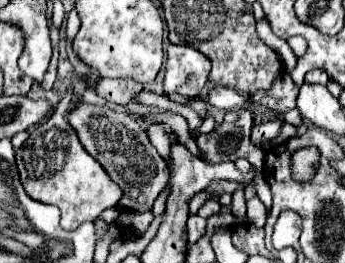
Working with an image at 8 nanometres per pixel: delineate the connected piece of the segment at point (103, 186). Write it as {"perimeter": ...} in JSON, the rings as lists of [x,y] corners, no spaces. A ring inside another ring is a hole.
{"perimeter":[[[60,91],[60,95],[62,101],[56,113],[48,121],[34,127],[26,143],[16,151],[16,165],[24,191],[36,201],[56,205],[62,215],[62,227],[66,231],[74,231],[84,221],[98,219],[104,209],[116,207],[122,197],[122,189],[110,181],[108,173],[78,143],[74,129],[66,121],[66,105],[72,95],[66,91]]]}

